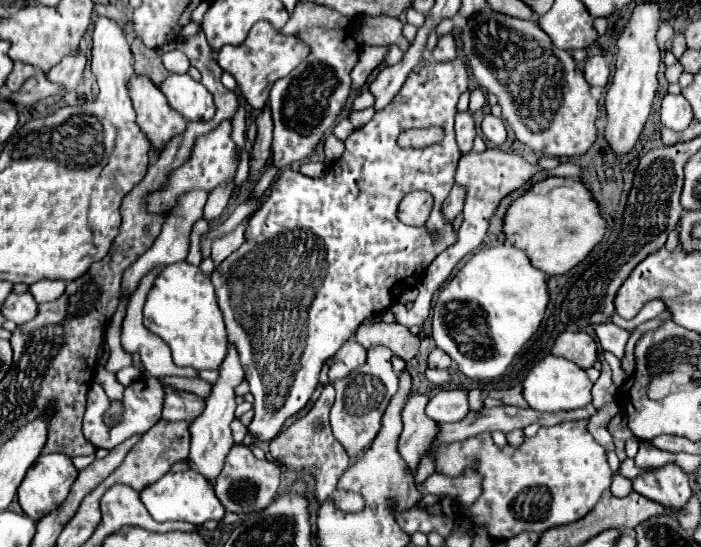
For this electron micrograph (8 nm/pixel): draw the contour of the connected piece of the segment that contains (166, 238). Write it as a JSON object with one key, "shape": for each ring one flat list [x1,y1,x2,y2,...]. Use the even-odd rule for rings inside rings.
{"shape":[[188,190,188,194,180,194,180,202,176,202,176,210,172,210,172,214,168,214,164,226,162,226,162,232,160,236,156,238,156,242,152,244,152,248,142,254,126,272,124,272,124,278,122,278,122,292,128,292,132,294,138,286,138,280,148,272,152,270,154,266,168,266,168,264,174,264,174,262,182,262,188,254,188,244,190,244,190,230,194,226,196,220,202,218,202,208,206,204,206,198,208,194,204,194,204,190]]}

